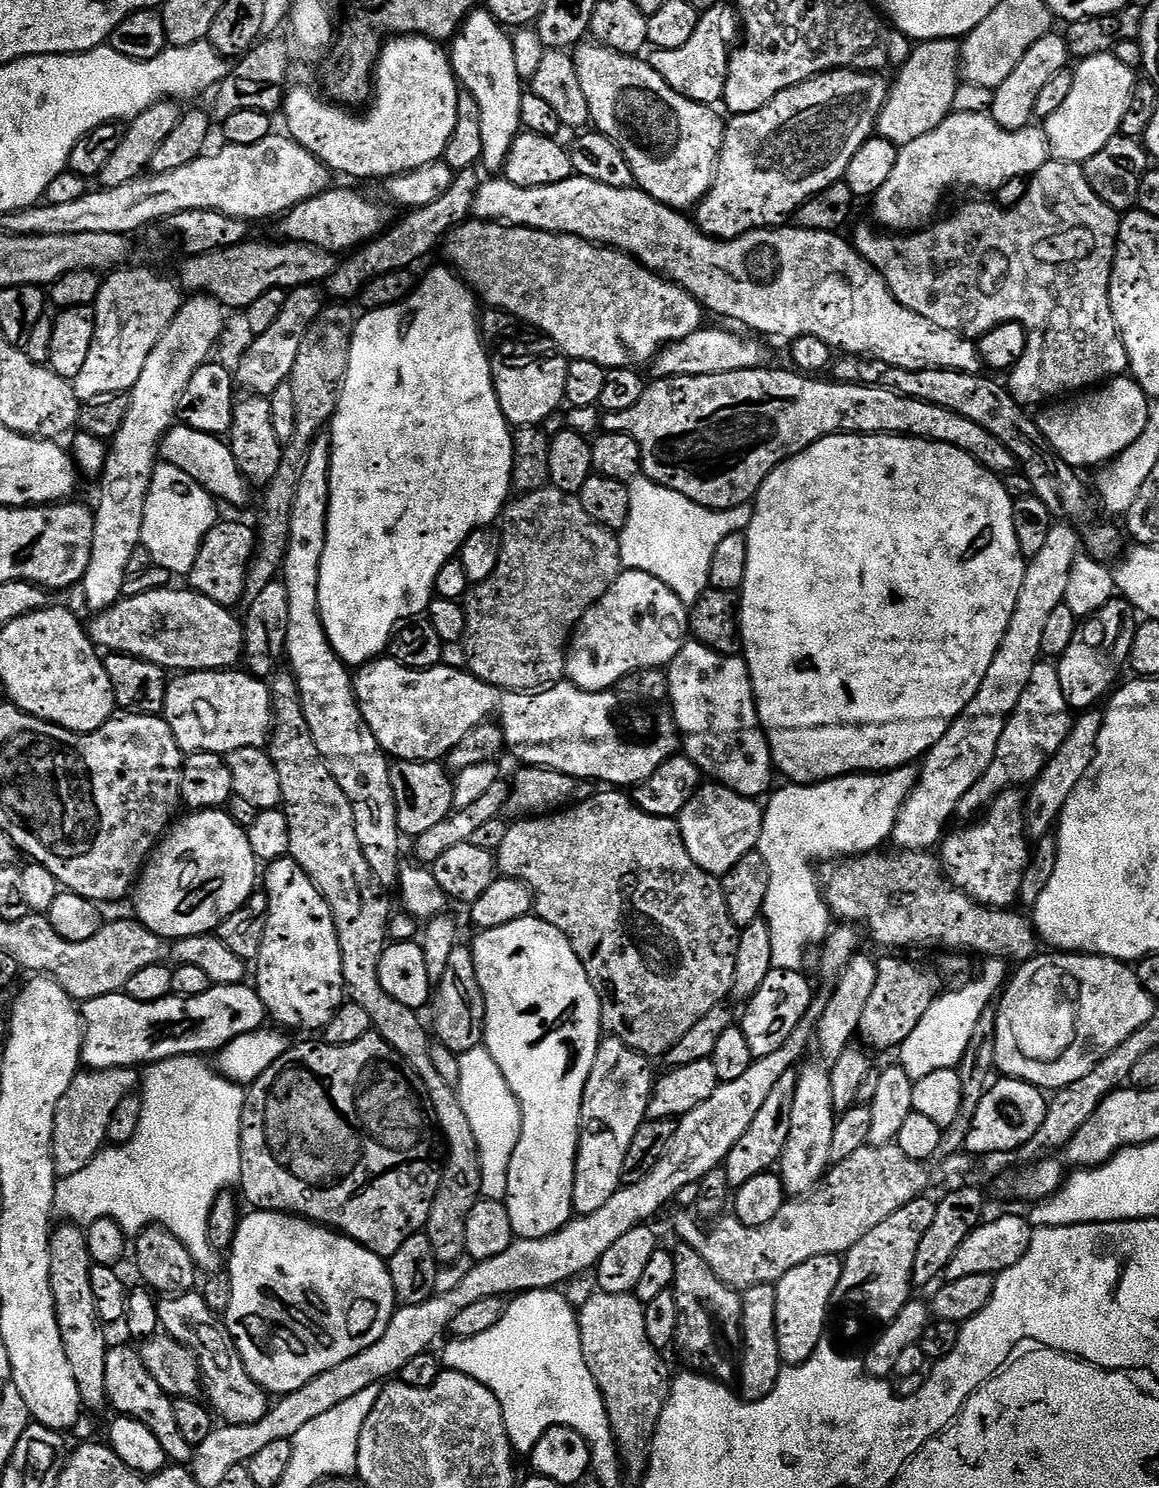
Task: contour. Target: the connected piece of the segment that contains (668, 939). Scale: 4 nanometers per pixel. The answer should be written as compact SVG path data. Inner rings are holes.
M600 790L590 799L579 801L571 808L512 822L504 832L500 849L495 849L494 855L499 875L522 881L533 894L535 915L550 922L550 926L562 930L570 946L574 946L574 954L578 954L594 990L600 996L600 1023L608 1036L618 1037L622 1042L626 1042L626 1046L630 1046L635 1052L641 1052L643 1056L664 1058L693 1026L698 1026L699 1020L709 1010L714 1010L714 1006L724 1004L729 999L741 929L737 928L730 918L730 910L726 910L723 883L699 868L694 858L690 858L690 850L686 850L680 825L675 819L646 814L637 806L635 799L623 791Z

